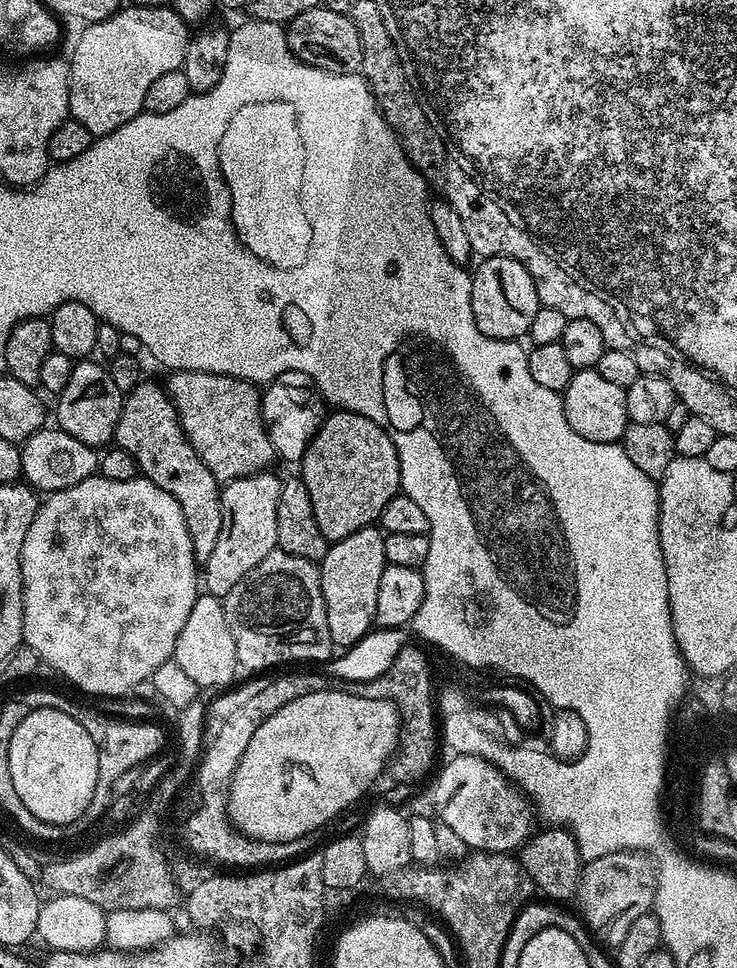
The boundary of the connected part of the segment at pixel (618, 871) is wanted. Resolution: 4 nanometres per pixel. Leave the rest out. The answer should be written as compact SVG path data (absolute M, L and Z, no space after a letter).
M635 850L606 852L602 858L594 858L581 867L574 908L592 936L605 949L616 949L635 920L649 915L655 905L656 898L650 898L650 894L656 894L657 865L652 858L647 852Z

